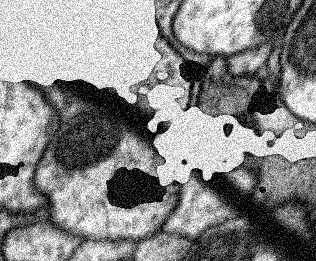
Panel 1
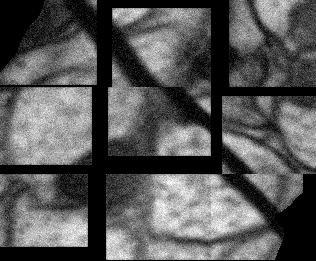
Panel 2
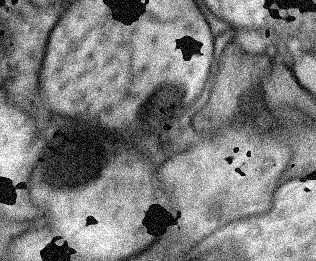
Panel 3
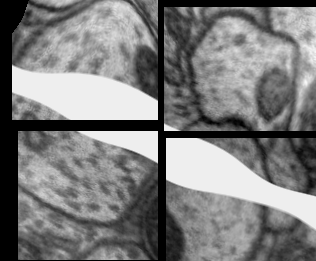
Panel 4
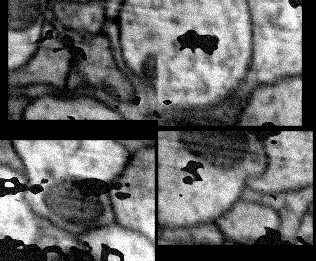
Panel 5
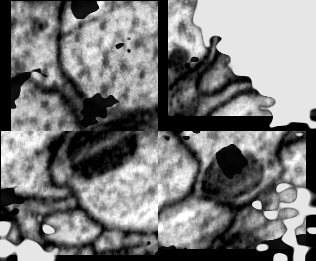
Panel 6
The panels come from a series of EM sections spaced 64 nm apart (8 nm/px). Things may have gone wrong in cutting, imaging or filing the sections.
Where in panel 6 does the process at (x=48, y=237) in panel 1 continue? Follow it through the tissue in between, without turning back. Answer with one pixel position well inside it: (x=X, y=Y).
(x=70, y=229)

